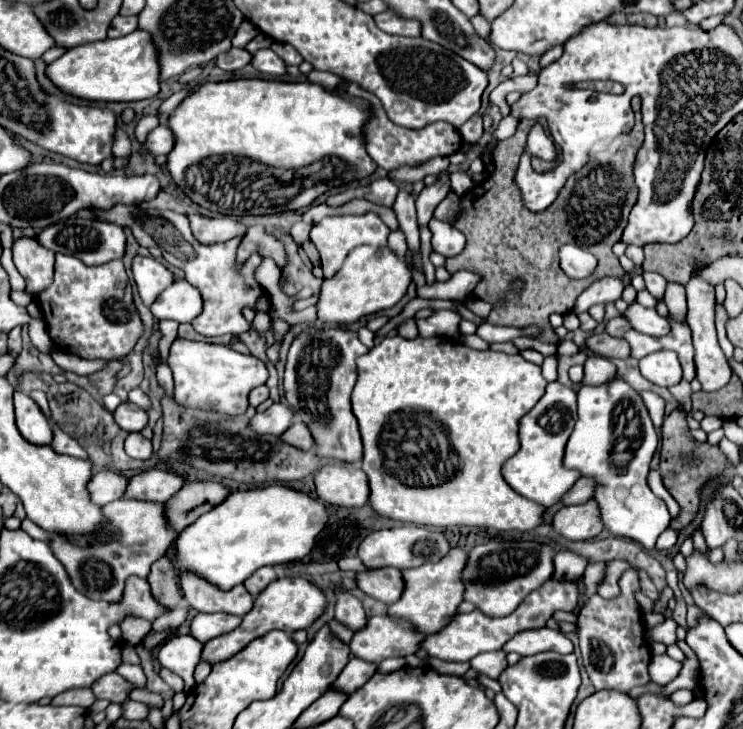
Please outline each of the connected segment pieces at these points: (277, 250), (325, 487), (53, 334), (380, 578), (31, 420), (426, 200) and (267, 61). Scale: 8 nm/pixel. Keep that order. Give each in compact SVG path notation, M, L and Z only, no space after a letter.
M252 226L248 228L246 236L242 238L238 252L248 258L252 252L256 252L260 258L272 258L280 270L286 270L288 258L286 258L286 248L280 240L276 240L272 234L266 234L262 226Z
M324 466L316 476L318 498L336 506L364 506L370 496L368 476L360 468Z
M56 254L54 282L40 292L38 304L52 342L64 352L86 360L128 356L144 332L122 260L86 266L74 256Z
M398 568L356 572L356 584L364 594L368 594L384 604L394 604L402 596L402 590L404 590L402 570L398 570Z
M14 392L14 406L16 406L16 426L24 440L34 446L46 446L52 442L52 428L48 418L42 414L38 404L24 392Z
M448 172L440 174L440 180L432 186L426 186L414 200L416 200L416 210L418 210L418 224L426 226L434 214L434 208L444 200L448 192Z
M258 50L252 54L250 62L258 72L270 74L270 76L284 76L286 74L286 64L282 58L278 58L272 50Z

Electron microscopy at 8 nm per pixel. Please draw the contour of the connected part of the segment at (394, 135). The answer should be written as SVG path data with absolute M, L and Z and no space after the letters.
M348 82L346 84L346 90L342 90L342 92L348 92L352 96L364 98L364 100L368 100L372 104L374 116L372 116L372 120L366 126L366 148L368 148L370 158L380 168L384 168L386 172L398 170L402 166L420 166L420 164L424 164L424 162L428 162L430 158L436 158L436 156L450 156L450 154L458 152L460 146L462 146L460 132L456 128L450 128L446 122L430 124L430 126L426 126L422 130L408 130L408 128L402 128L402 126L390 122L390 118L386 116L380 100L374 94L362 90L358 84Z

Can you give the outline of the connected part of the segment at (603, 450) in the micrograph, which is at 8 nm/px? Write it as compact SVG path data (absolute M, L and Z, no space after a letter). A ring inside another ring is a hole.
M612 378L600 386L578 388L578 422L568 440L564 464L566 468L580 470L582 476L594 476L598 480L598 492L594 498L602 508L606 528L616 536L626 536L640 542L646 550L654 550L658 536L672 522L666 502L660 500L646 484L648 464L656 446L658 434L652 426L648 410L640 394L628 382ZM614 462L618 466L628 464L618 470Z

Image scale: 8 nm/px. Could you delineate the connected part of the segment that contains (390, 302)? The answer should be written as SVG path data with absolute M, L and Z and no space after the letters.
M358 246L348 254L338 274L322 282L318 300L318 318L334 324L350 324L362 316L392 308L406 294L410 282L412 272L406 258L396 256L388 246L382 248Z

